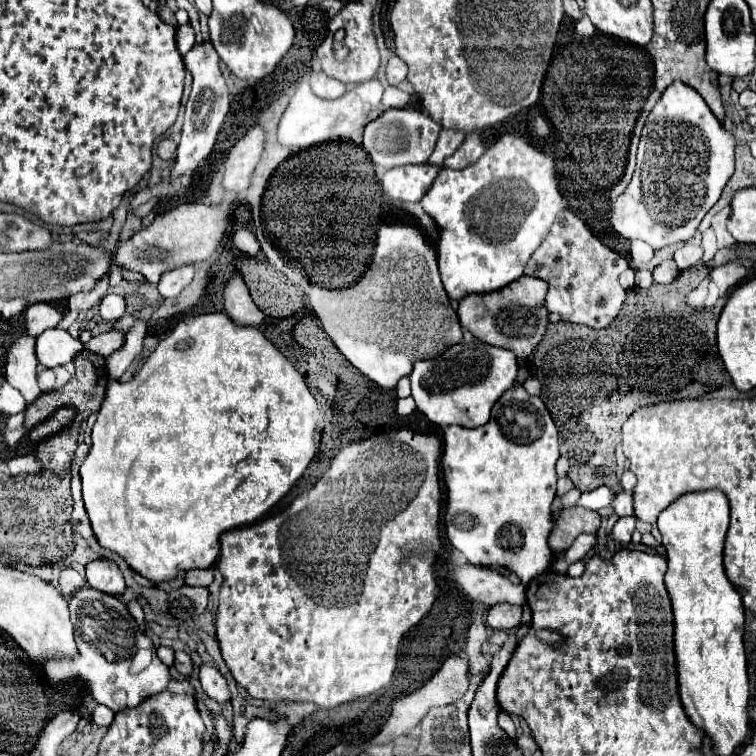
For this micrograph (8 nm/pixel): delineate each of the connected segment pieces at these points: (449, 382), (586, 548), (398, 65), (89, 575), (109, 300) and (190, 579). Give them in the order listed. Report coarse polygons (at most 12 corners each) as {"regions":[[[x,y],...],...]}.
{"regions":[[[472,340],[416,362],[416,410],[478,428],[514,384],[514,352]],[[580,534],[560,556],[554,570],[566,574],[568,564],[586,558],[596,536]],[[398,56],[386,66],[392,86],[398,86],[408,76],[406,66]],[[108,560],[86,566],[88,586],[122,596],[126,584],[118,566]],[[106,294],[98,314],[106,322],[116,322],[126,310],[124,298]],[[212,566],[186,572],[188,586],[210,586]]]}

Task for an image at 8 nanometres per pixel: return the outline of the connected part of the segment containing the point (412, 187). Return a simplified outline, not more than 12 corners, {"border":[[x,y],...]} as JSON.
{"border":[[374,164],[387,203],[420,202],[442,166]]}

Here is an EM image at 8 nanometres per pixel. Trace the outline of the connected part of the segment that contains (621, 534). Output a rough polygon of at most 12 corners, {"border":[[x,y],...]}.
{"border":[[618,518],[610,536],[622,544],[630,544],[636,518]]}

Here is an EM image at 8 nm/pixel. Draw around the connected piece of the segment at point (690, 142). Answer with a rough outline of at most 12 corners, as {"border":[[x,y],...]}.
{"border":[[668,86],[612,228],[690,240],[734,174],[734,136]]}

